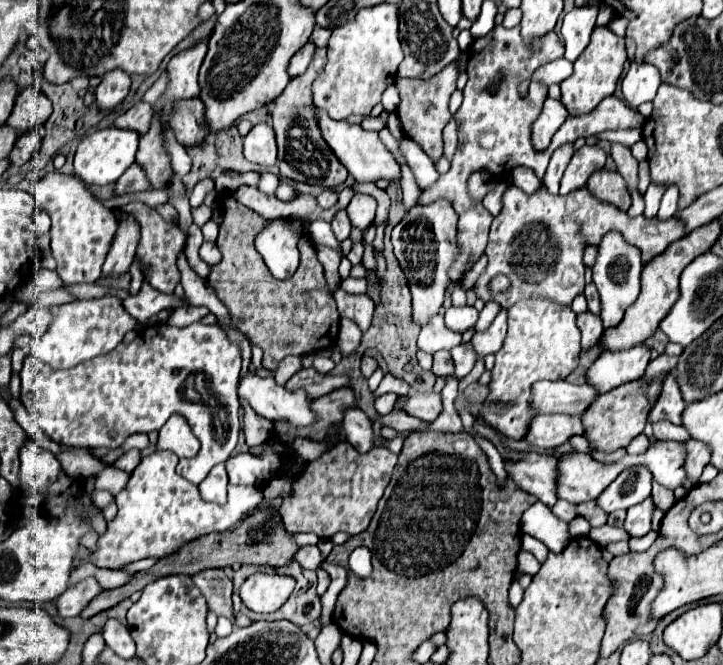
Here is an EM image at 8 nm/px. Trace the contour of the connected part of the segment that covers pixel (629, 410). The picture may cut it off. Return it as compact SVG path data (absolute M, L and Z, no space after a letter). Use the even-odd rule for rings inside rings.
M666 373L658 375L656 379L642 377L642 379L624 383L624 385L608 391L604 395L600 395L594 401L594 405L582 415L584 425L586 425L586 437L592 443L594 451L612 453L620 447L628 447L628 443L644 431L644 427L648 423L648 413L662 393L664 379L666 379Z

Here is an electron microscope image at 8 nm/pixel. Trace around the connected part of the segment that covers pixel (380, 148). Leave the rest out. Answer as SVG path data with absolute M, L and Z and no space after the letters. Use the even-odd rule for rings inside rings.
M316 109L314 117L322 131L322 139L328 143L328 147L334 151L334 155L340 159L340 163L348 169L348 173L356 181L376 181L376 179L398 181L400 179L400 165L386 151L378 133L364 131L360 125L350 125L348 121L334 121L328 117L328 113L324 113L320 109Z

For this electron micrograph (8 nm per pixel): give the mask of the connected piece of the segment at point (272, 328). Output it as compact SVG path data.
M232 197L222 199L222 215L224 221L216 239L222 263L212 267L208 283L214 287L218 299L228 307L232 325L264 351L262 367L274 371L286 355L308 355L332 347L338 337L340 317L310 239L302 237L300 241L298 271L286 281L274 281L270 271L266 271L262 257L258 257L254 249L254 237L258 229L266 225L266 219Z

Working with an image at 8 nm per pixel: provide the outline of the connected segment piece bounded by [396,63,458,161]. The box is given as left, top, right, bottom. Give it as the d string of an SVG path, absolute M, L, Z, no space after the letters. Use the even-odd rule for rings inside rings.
M450 63L446 69L442 69L442 73L438 73L438 77L430 77L430 81L396 79L396 87L402 99L396 113L402 121L404 133L408 139L416 141L432 161L438 161L442 157L442 129L450 121L448 101L456 89L456 79L458 79L456 63Z

